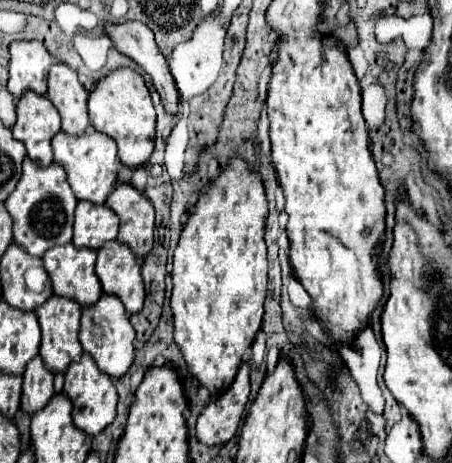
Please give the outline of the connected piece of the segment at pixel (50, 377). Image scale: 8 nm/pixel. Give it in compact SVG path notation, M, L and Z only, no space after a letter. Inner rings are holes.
M36 356L24 372L24 382L22 382L22 400L20 400L20 410L28 416L36 414L38 410L42 410L42 406L46 406L46 402L50 402L50 398L54 396L54 374L50 374L50 370L46 370L46 366L42 364L40 356Z

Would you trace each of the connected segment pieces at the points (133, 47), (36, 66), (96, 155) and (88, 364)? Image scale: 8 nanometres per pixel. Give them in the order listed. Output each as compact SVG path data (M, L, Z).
M124 22L124 24L118 24L118 26L108 26L108 36L112 38L114 46L126 54L128 58L132 58L138 66L144 68L144 72L152 78L152 84L156 88L156 92L160 94L160 100L166 108L168 114L178 114L178 102L180 102L180 94L178 94L178 88L174 84L174 78L170 74L170 68L168 68L168 60L162 56L162 52L158 50L156 42L154 42L154 34L152 30L142 24L142 22Z
M18 40L10 46L10 80L8 90L16 98L22 98L24 92L32 90L40 96L46 96L48 70L54 58L46 46L38 40Z
M92 126L82 136L70 136L66 132L60 132L52 140L54 150L54 162L62 164L68 184L78 200L88 200L92 204L104 204L108 194L114 190L116 174L118 174L118 156L116 156L116 144L106 134L96 132Z
M82 354L80 362L72 364L66 370L66 382L64 382L64 394L70 398L72 402L72 418L74 424L86 432L88 436L94 436L98 432L102 432L108 424L114 422L116 418L116 404L118 404L118 394L116 388L112 384L112 380L98 370L96 362L90 360L88 354Z

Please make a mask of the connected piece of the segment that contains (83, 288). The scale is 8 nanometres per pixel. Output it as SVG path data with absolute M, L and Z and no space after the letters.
M72 244L50 248L42 260L44 260L44 268L52 280L52 292L56 296L70 298L70 300L78 302L82 308L98 302L98 298L102 296L102 288L98 286L98 278L94 274L94 258L96 258L96 252L78 250Z

